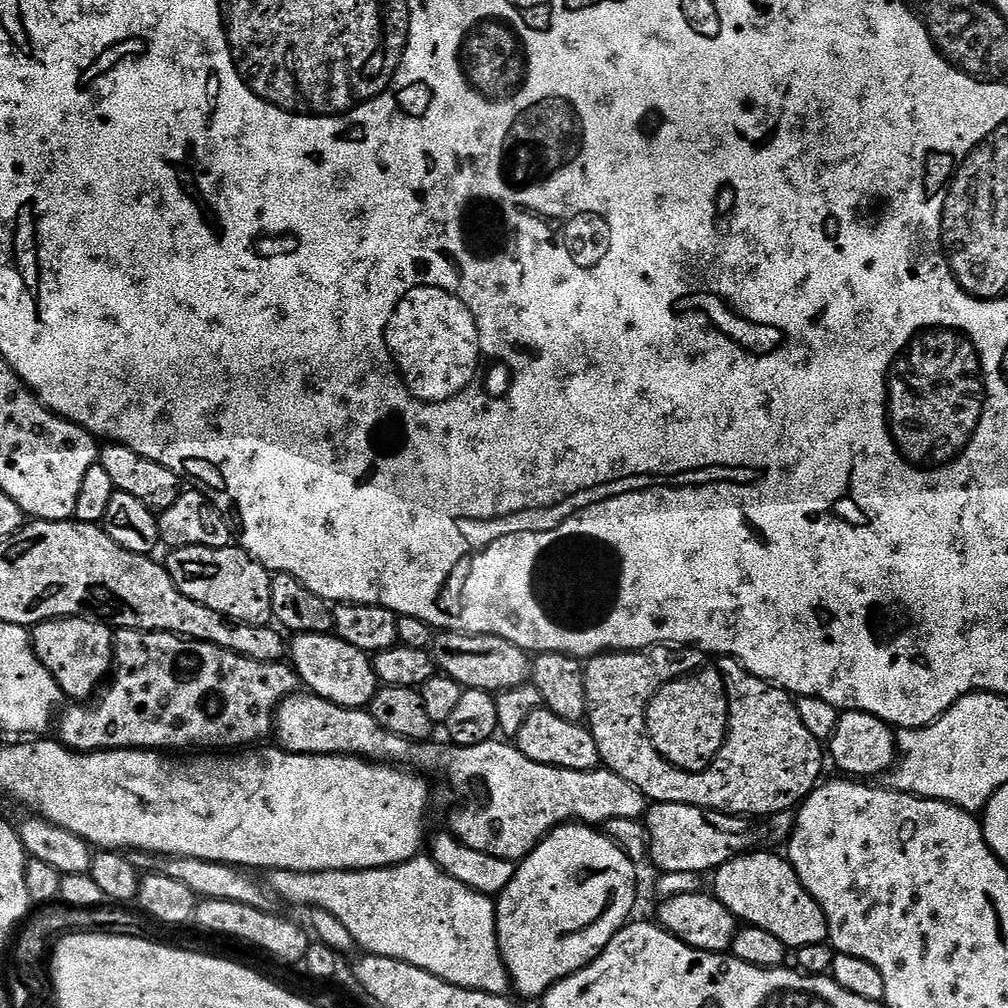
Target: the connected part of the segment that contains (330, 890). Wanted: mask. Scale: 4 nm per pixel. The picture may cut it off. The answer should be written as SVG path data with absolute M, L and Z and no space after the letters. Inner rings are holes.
M421 854L404 864L395 864L392 868L361 868L355 872L291 872L277 868L271 873L270 883L285 905L297 904L307 910L321 908L326 910L326 914L334 914L334 918L338 918L338 922L350 930L356 948L367 955L401 960L454 986L479 992L508 996L513 987L496 929L496 900L491 896L483 896L446 874L434 863L431 855Z

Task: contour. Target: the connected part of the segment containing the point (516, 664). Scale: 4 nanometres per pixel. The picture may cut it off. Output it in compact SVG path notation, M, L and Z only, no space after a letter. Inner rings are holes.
M441 631L432 641L430 655L439 671L454 678L466 688L499 694L529 683L533 657L501 636L470 634L469 632Z

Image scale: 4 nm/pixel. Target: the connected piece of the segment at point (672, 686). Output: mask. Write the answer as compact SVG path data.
M714 670L674 678L652 697L647 730L655 749L676 768L704 772L724 747L728 733L728 689L725 677Z

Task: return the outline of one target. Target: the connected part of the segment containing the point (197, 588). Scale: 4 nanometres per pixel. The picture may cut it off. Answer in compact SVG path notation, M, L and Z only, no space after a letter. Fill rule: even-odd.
M239 546L227 548L173 548L167 553L166 567L170 578L174 578L174 586L186 594L186 598L194 598L194 602L202 602L202 606L210 606L210 610L218 610L218 614L226 614L226 618L237 620L250 626L271 625L272 619L272 577L273 573L263 568L251 554Z

